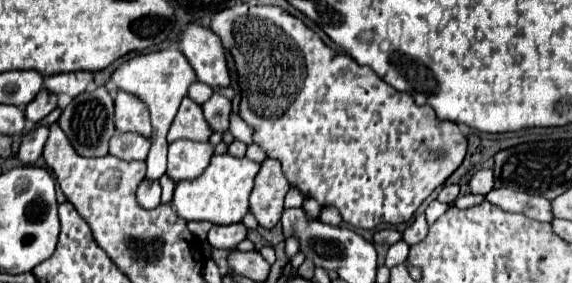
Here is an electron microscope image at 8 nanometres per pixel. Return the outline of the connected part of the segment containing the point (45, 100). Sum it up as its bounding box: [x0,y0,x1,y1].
[25,89,57,123]

